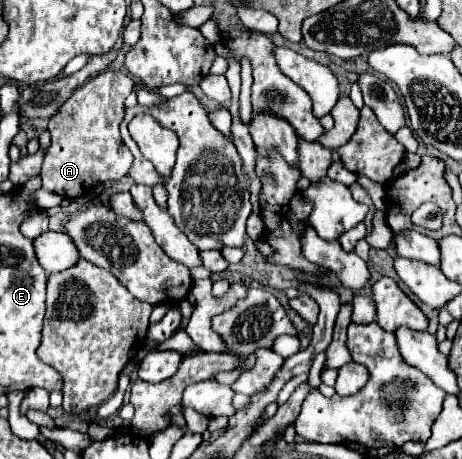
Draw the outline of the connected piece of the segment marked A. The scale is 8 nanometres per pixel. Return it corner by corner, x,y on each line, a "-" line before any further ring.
104,71
72,93
48,123
52,143
44,151
44,189
58,193
64,199
78,199
88,195
98,183
128,175
132,153
120,139
118,123
124,117
124,99
132,93
132,87
134,81
124,73

